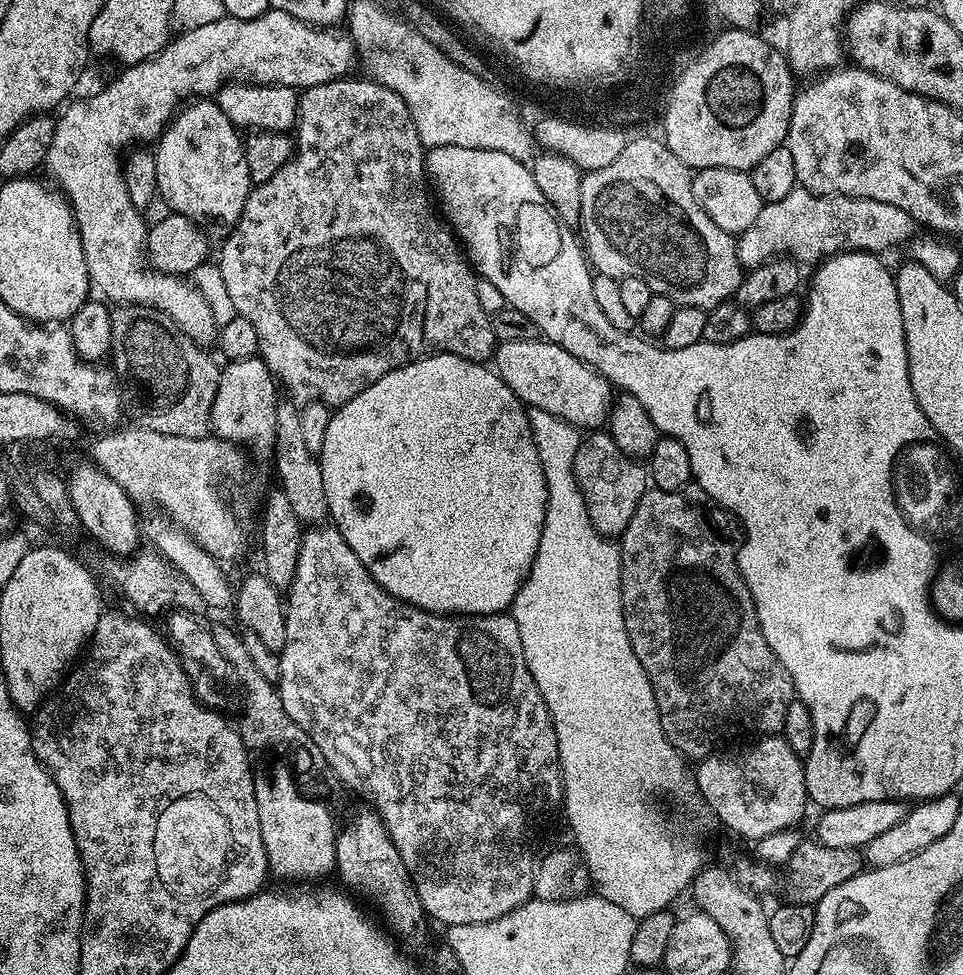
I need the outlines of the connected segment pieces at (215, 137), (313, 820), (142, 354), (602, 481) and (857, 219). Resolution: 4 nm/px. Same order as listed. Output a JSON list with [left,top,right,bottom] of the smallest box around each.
[[154,98,254,226],[256,767,338,882],[110,304,222,440],[574,430,648,537],[736,186,918,270]]

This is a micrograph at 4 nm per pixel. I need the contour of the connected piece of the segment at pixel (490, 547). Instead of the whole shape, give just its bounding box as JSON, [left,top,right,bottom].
[318,352,548,616]

